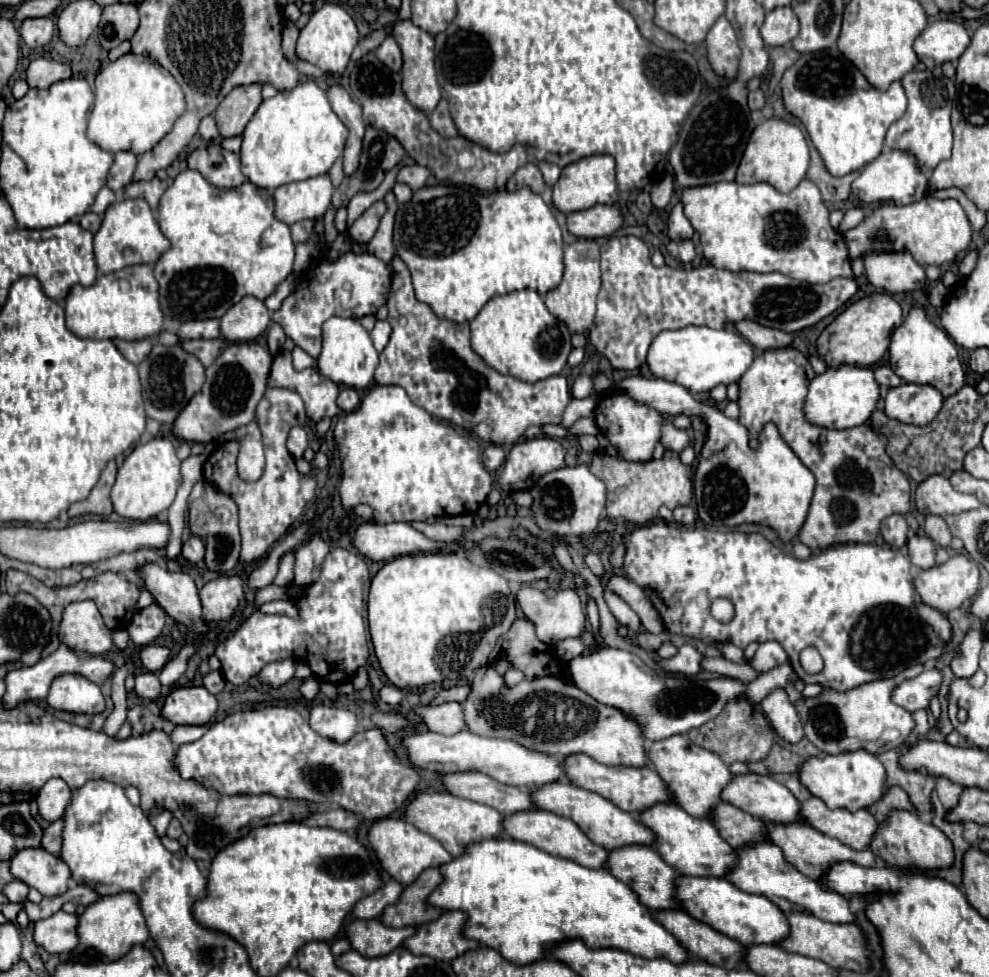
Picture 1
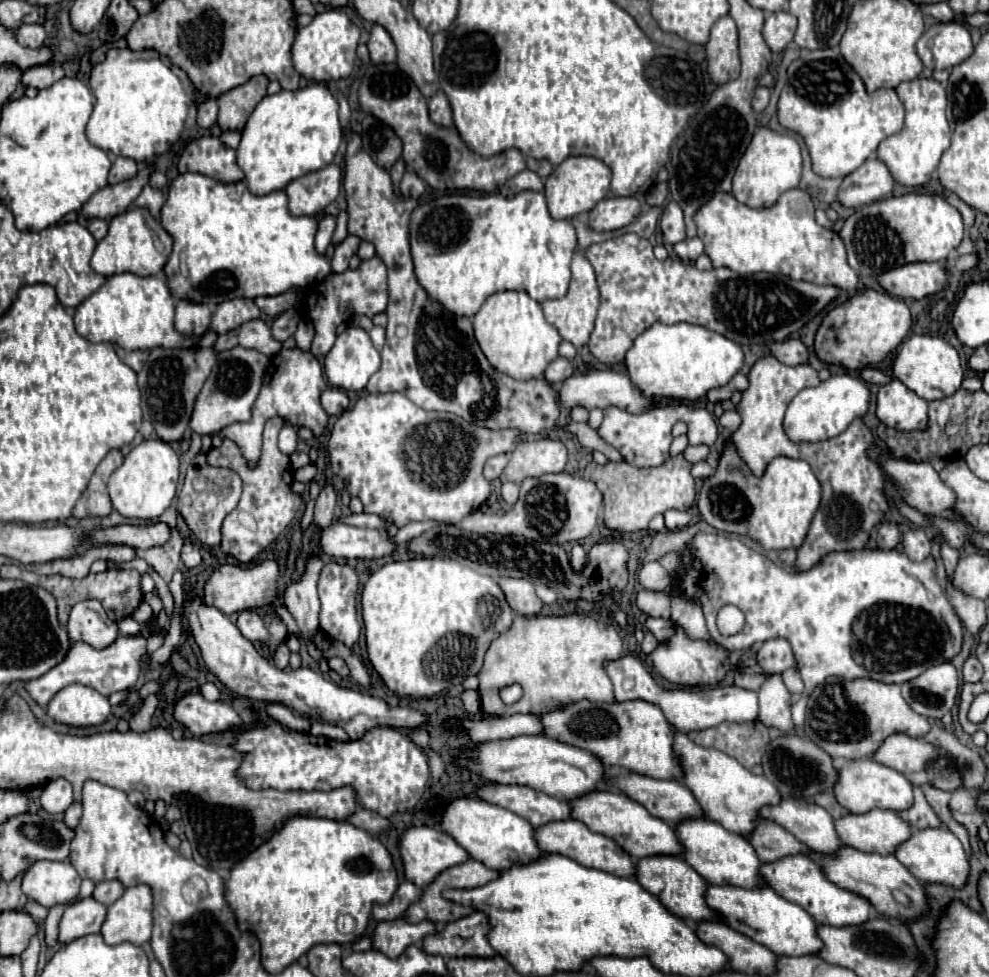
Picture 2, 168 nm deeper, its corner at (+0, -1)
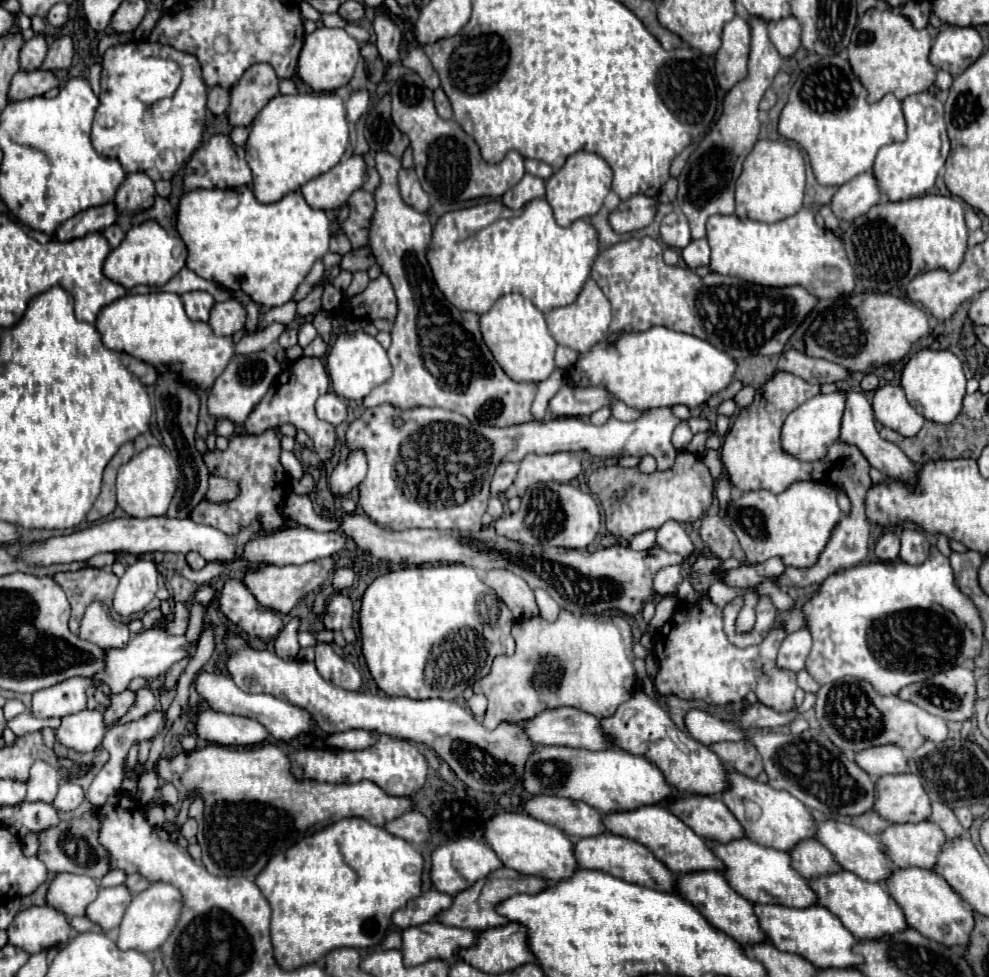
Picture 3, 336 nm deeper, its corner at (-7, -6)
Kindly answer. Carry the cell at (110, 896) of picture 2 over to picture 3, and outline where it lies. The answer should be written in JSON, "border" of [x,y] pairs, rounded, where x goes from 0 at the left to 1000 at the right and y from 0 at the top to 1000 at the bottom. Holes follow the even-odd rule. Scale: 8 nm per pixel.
{"border":[[[131,895],[125,905],[133,915],[140,915],[140,913],[144,913],[144,911],[148,911],[152,907],[152,903],[148,899],[144,899],[142,895]]]}

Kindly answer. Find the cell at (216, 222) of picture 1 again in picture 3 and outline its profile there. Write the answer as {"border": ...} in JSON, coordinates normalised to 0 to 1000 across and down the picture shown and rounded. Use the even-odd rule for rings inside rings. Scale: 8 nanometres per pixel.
{"border":[[[235,192],[235,194],[192,194],[182,203],[178,235],[190,254],[188,272],[202,285],[214,287],[229,297],[245,297],[259,311],[269,315],[285,313],[295,307],[299,295],[311,282],[315,270],[332,258],[334,248],[334,225],[326,215],[315,215],[303,197],[293,197],[277,209],[263,209],[255,194]],[[241,203],[241,211],[233,213],[229,205]]]}

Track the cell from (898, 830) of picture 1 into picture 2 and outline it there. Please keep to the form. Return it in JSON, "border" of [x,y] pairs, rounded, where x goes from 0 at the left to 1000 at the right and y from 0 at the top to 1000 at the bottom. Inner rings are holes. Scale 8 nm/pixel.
{"border":[[[956,846],[925,851],[923,859],[919,859],[919,863],[913,863],[907,869],[905,877],[915,887],[919,887],[919,892],[923,892],[923,896],[927,896],[927,900],[931,900],[933,904],[951,904],[951,906],[960,906],[966,910],[974,910],[980,898],[980,877],[972,861]]]}

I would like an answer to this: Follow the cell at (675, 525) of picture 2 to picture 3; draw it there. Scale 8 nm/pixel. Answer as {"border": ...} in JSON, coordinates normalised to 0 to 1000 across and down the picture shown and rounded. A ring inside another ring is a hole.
{"border":[[[675,532],[675,536],[671,536],[665,542],[665,559],[675,563],[675,565],[686,565],[692,571],[696,571],[702,563],[692,538],[688,534],[681,534],[681,532]]]}

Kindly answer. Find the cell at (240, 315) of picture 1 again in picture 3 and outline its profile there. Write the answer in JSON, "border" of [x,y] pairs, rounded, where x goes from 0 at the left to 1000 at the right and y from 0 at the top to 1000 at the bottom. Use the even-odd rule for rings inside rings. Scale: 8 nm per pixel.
{"border":[[[241,307],[220,309],[212,319],[212,334],[218,344],[235,344],[241,338],[247,338],[249,315]]]}

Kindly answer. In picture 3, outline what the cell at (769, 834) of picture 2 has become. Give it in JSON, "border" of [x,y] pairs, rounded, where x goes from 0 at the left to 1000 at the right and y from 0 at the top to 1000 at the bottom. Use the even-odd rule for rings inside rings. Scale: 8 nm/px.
{"border":[[[823,858],[813,860],[813,864],[805,864],[805,868],[801,868],[801,872],[797,874],[801,880],[801,888],[805,888],[813,899],[825,899],[849,890],[841,874]]]}

